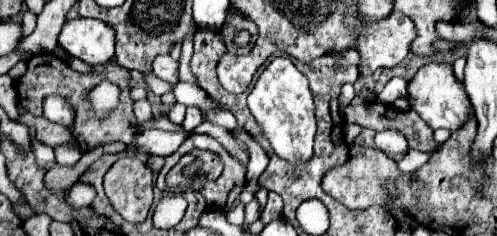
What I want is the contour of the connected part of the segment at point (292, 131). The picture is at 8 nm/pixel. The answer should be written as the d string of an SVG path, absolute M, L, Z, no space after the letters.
M274 57L260 73L254 89L248 95L248 109L254 119L258 119L256 123L280 159L294 167L310 161L317 131L314 95L308 87L308 79L288 57Z

